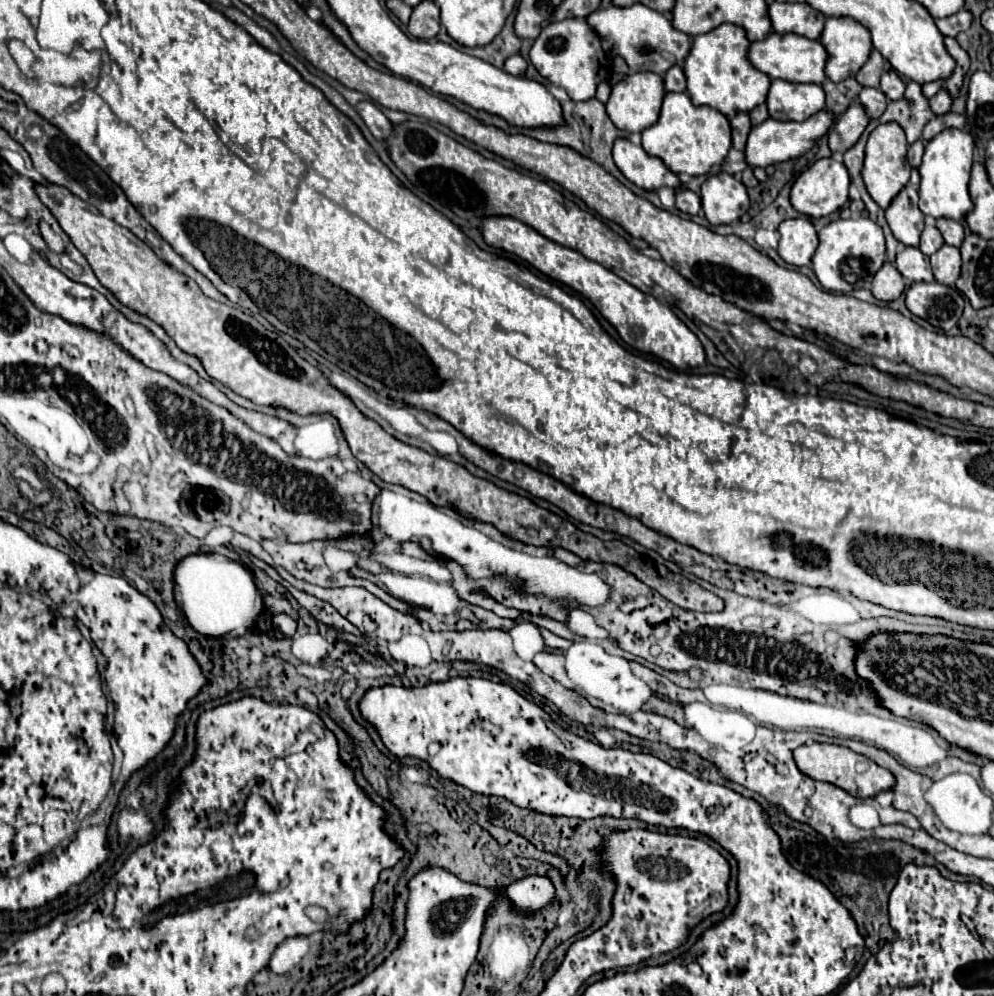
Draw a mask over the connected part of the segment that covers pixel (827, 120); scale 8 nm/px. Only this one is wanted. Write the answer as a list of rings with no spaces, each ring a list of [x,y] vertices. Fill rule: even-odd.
[[[821,110],[821,112],[813,114],[811,118],[807,118],[803,122],[779,122],[779,120],[767,118],[765,122],[753,126],[753,130],[749,132],[749,138],[747,138],[747,144],[745,144],[745,150],[743,150],[745,152],[745,162],[751,168],[757,168],[757,166],[765,168],[769,164],[779,164],[779,162],[797,158],[797,156],[805,154],[807,150],[811,150],[813,144],[823,134],[827,134],[831,124],[833,124],[833,116],[827,110]]]

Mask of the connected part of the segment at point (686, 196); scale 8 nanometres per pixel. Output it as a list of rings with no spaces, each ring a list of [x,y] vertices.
[[[677,190],[675,200],[677,200],[677,208],[691,216],[699,214],[699,210],[701,210],[701,198],[691,190]]]

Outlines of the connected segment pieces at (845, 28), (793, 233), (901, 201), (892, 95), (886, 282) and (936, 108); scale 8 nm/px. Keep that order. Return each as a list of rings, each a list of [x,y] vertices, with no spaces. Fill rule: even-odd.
[[[827,18],[819,42],[827,50],[825,76],[831,82],[855,76],[873,48],[871,34],[853,18]]]
[[[809,218],[783,220],[779,224],[779,256],[793,266],[811,266],[811,258],[817,250],[817,232]]]
[[[907,184],[885,210],[885,218],[893,236],[907,246],[919,246],[919,236],[923,232],[925,216],[919,210],[917,200],[917,190],[911,184]]]
[[[891,70],[881,76],[881,90],[885,92],[889,100],[899,100],[905,92],[905,82],[901,80],[901,76],[895,70]]]
[[[883,264],[881,270],[873,278],[873,288],[871,288],[873,296],[877,300],[891,302],[891,300],[899,298],[903,290],[905,290],[905,282],[903,282],[899,270],[893,264]]]
[[[941,88],[941,90],[929,100],[931,110],[933,110],[935,114],[945,114],[945,112],[949,112],[949,110],[951,110],[951,102],[953,102],[953,100],[951,100],[947,88]]]

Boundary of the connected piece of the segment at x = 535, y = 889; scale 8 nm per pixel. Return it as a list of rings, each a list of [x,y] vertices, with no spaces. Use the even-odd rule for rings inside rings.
[[[527,876],[509,884],[507,888],[503,888],[503,892],[523,914],[537,912],[543,906],[551,904],[555,898],[555,888],[547,876]]]

